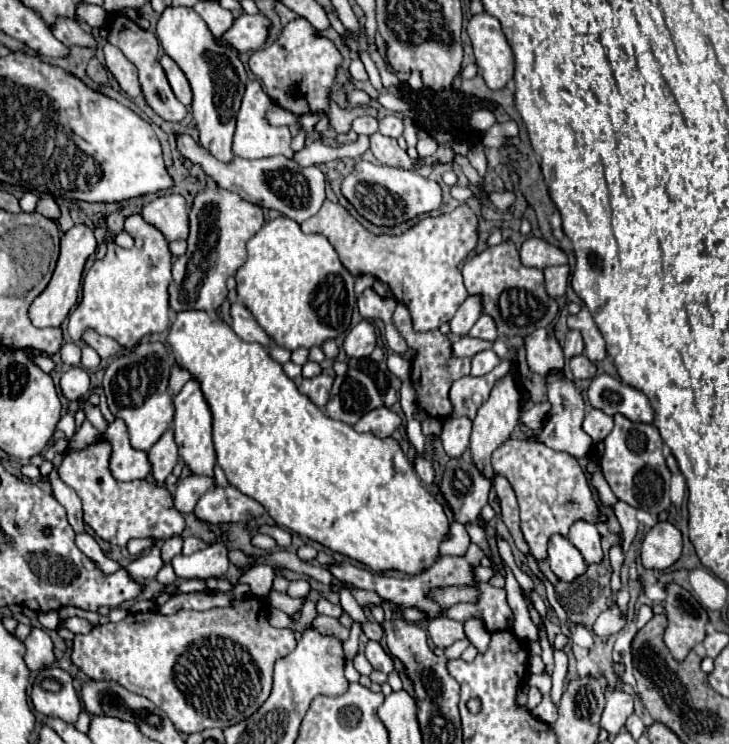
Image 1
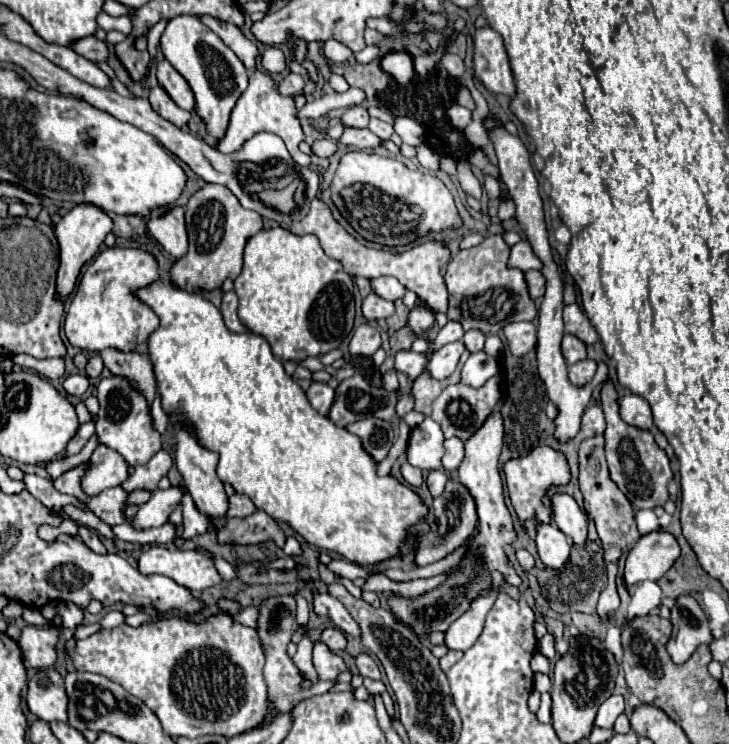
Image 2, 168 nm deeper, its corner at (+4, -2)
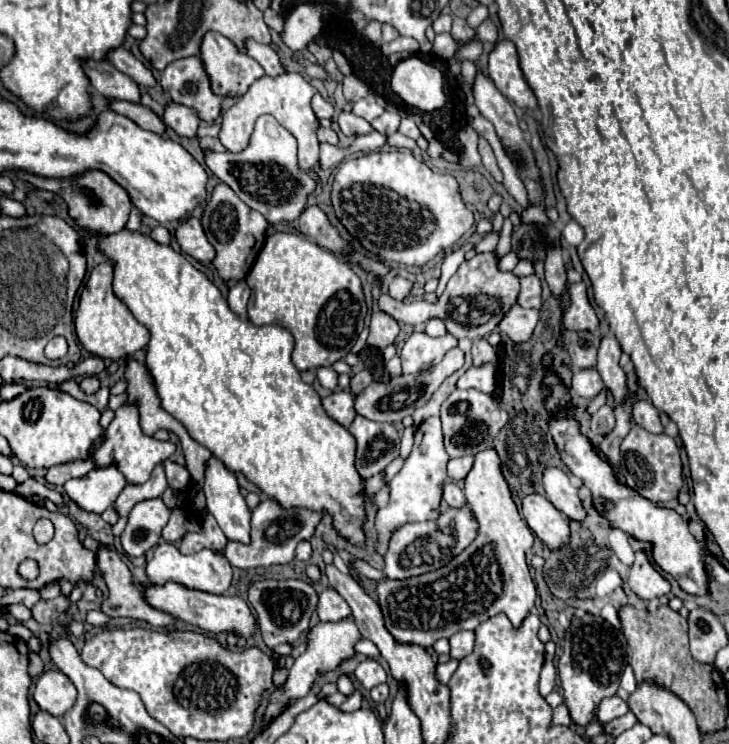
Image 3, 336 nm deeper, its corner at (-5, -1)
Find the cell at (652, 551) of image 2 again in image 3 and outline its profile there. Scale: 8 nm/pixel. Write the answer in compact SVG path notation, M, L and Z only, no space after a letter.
M644 551L636 553L634 565L628 575L628 587L640 597L640 599L654 599L670 593L670 583L650 565Z

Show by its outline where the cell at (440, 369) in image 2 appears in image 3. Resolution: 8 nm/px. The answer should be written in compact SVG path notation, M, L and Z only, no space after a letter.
M454 347L444 355L444 359L438 365L422 371L420 375L400 375L400 377L394 377L388 385L374 381L362 395L356 397L356 413L372 421L386 421L386 423L402 421L406 415L412 415L418 407L426 405L430 397L438 391L442 381L454 371L458 371L462 363L464 363L464 353L458 347Z

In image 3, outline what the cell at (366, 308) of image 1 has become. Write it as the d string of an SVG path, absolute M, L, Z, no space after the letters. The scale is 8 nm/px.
M492 251L492 253L476 255L470 261L464 261L458 267L458 271L452 275L452 279L448 281L440 299L436 299L434 303L426 299L398 301L398 299L392 299L388 293L382 293L382 297L378 299L378 307L382 311L388 311L388 315L392 315L396 321L412 323L412 325L424 323L430 317L442 319L446 325L446 331L454 335L456 339L466 337L470 341L476 341L476 339L488 337L496 329L496 325L504 317L504 311L508 311L508 307L516 303L518 291L520 291L520 279L514 273L502 273L498 269L496 253Z

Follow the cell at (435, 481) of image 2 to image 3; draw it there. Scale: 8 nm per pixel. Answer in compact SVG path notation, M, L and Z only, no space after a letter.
M446 481L444 483L444 501L450 505L450 507L456 507L456 509L462 509L466 507L466 497L464 497L464 491L454 483L454 481Z

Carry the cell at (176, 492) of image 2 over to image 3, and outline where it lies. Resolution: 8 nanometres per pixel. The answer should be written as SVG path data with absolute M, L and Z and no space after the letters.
M148 499L138 503L130 515L126 529L120 535L120 543L126 555L140 557L160 543L160 533L168 523L170 509L162 499Z

